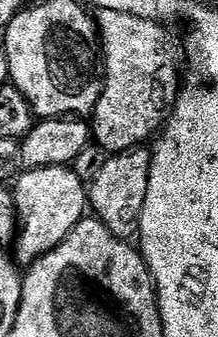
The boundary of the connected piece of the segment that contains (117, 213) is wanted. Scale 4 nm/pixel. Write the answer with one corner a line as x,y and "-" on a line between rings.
137,148
121,154
105,157
100,171
93,176
86,190
86,202
91,213
102,219
119,237
132,240
139,235
142,220
142,204
146,204
146,188
150,180
151,153
147,149

